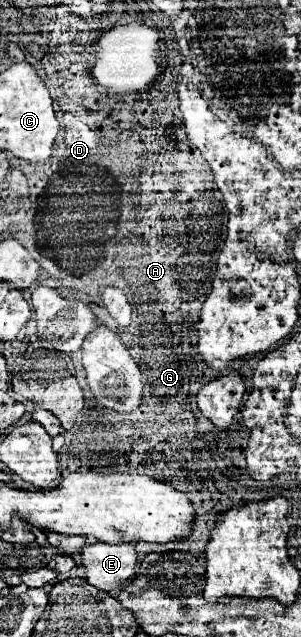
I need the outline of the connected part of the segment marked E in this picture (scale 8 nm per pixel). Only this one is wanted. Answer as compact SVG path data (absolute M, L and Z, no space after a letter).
M94 542L82 550L82 566L88 570L88 584L108 594L120 592L134 576L134 544Z

